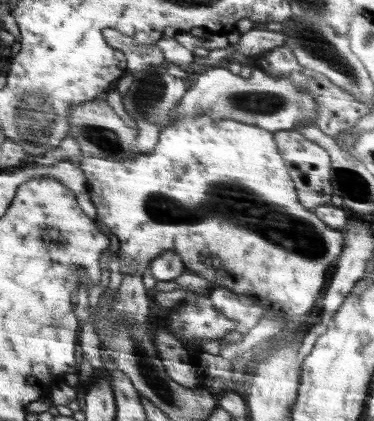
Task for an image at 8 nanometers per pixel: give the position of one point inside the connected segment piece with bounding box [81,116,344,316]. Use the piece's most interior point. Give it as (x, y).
(193, 195)

